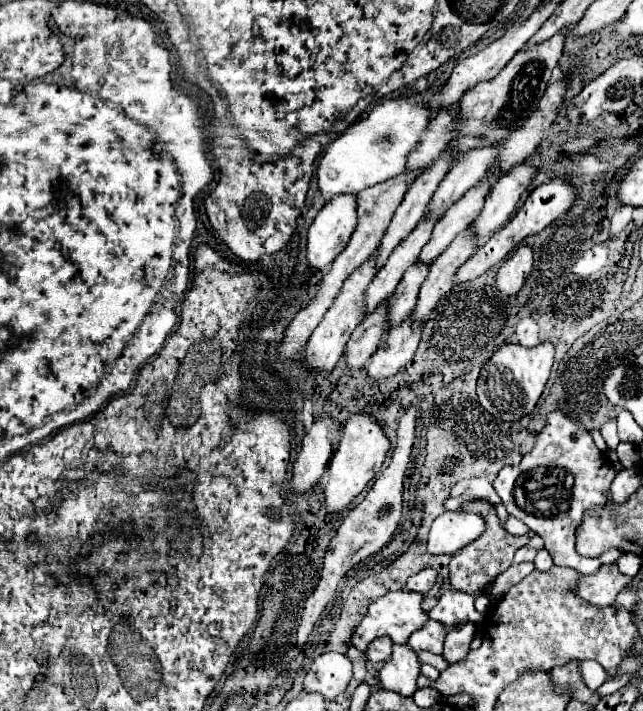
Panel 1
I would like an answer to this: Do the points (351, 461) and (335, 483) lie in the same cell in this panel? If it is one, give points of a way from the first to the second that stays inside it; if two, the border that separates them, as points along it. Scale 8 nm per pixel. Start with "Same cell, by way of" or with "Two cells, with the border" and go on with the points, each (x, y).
Same cell, by way of (343, 474)

